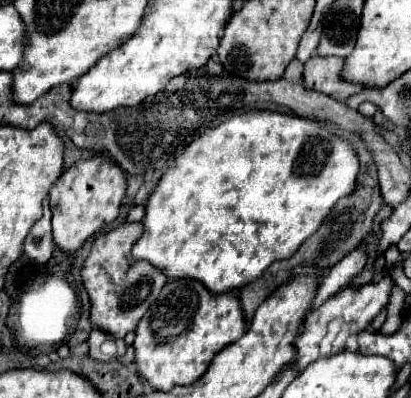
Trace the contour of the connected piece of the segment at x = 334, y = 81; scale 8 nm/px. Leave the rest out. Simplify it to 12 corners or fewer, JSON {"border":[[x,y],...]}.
{"border":[[313,55],[303,85],[337,101],[363,91],[341,79],[341,57]]}

